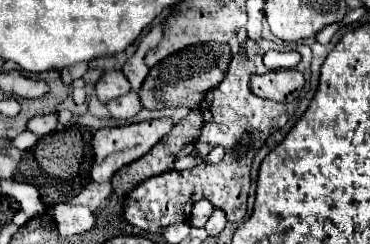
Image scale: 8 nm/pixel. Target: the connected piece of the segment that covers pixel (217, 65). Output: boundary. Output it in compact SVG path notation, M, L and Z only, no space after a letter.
M206 42L188 46L180 52L174 52L172 56L164 58L156 66L150 68L150 74L146 76L142 88L140 88L140 100L142 106L148 110L158 110L166 106L186 106L186 108L198 108L204 94L218 86L222 82L228 66L230 66L232 54L230 46L222 42Z

